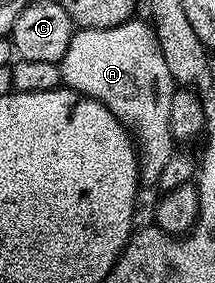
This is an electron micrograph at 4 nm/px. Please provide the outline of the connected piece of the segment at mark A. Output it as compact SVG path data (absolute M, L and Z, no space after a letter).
M128 19L112 28L78 28L72 42L68 42L68 50L60 62L60 67L65 87L112 110L133 134L139 153L139 183L143 189L153 189L158 183L161 171L176 151L176 142L171 134L172 94L176 91L176 81L165 64L164 54L161 53L153 27L147 21L138 19Z

